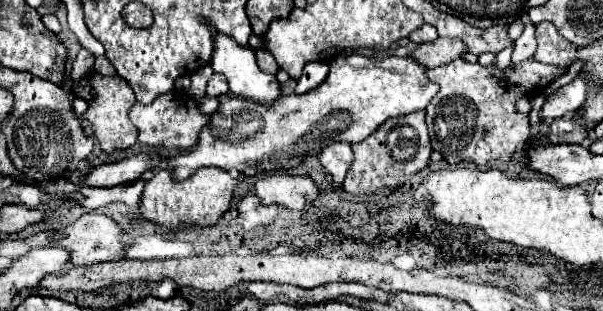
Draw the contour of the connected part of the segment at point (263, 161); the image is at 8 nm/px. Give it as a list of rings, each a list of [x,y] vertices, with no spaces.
[[[352,53],[350,57],[334,57],[330,61],[330,73],[320,87],[316,87],[304,95],[296,95],[296,93],[282,95],[272,105],[256,103],[246,97],[242,99],[242,97],[222,95],[222,97],[218,97],[218,101],[220,101],[218,109],[212,113],[210,121],[200,131],[198,141],[190,151],[178,153],[170,159],[160,153],[138,153],[138,155],[128,155],[128,157],[114,161],[114,163],[102,163],[102,165],[94,167],[90,171],[90,175],[86,175],[86,179],[82,179],[78,183],[78,187],[82,187],[82,185],[86,185],[86,187],[88,185],[90,187],[128,185],[128,183],[142,179],[144,173],[148,173],[152,169],[168,169],[172,173],[172,177],[178,181],[188,179],[200,167],[218,167],[224,171],[232,171],[232,167],[234,167],[236,171],[240,171],[246,177],[254,177],[254,175],[268,173],[274,169],[282,169],[282,171],[292,169],[292,167],[300,165],[304,157],[318,155],[324,147],[328,147],[336,141],[344,141],[350,145],[364,141],[386,119],[426,109],[426,105],[438,93],[440,87],[436,83],[430,83],[428,77],[424,77],[424,73],[426,73],[426,69],[422,65],[416,65],[416,61],[410,61],[410,57],[386,57],[384,61],[374,61],[374,59],[362,57],[358,53]]]

